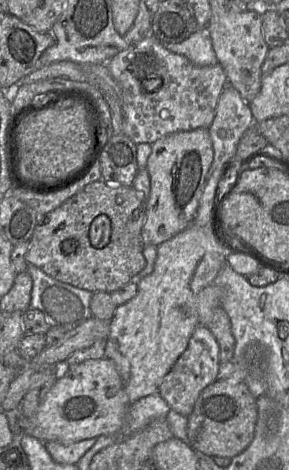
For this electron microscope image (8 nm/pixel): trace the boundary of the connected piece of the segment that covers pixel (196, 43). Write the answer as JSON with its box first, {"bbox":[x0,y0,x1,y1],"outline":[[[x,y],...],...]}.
{"bbox":[163,29,218,66],"outline":[[[198,29],[186,40],[180,43],[163,43],[169,51],[185,56],[191,62],[200,66],[215,66],[218,60],[213,49],[207,29]]]}

